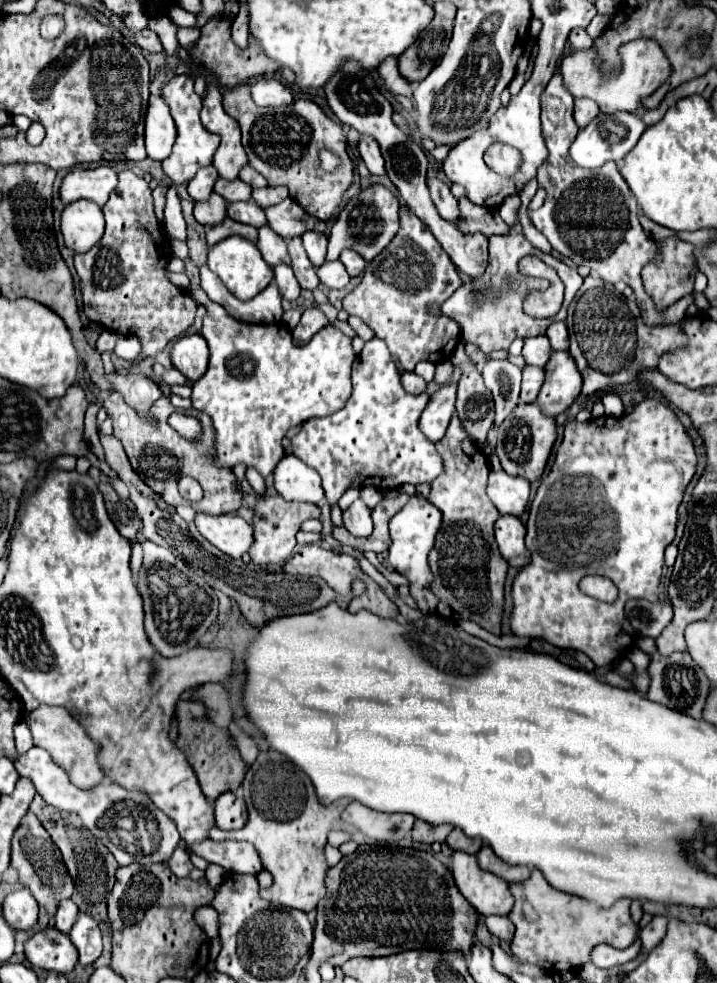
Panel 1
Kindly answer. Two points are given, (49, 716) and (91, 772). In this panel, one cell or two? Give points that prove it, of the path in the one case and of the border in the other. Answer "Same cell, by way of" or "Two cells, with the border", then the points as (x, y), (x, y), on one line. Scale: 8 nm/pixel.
Same cell, by way of (73, 740)

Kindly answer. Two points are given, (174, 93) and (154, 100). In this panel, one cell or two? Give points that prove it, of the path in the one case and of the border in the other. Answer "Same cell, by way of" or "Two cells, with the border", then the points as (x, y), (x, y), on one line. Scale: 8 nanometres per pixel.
Two cells, with the border (161, 92), (165, 101), (169, 104), (171, 115), (175, 120), (177, 128), (177, 138), (173, 145), (172, 153), (161, 162)

